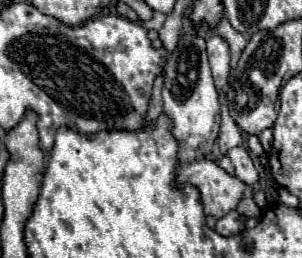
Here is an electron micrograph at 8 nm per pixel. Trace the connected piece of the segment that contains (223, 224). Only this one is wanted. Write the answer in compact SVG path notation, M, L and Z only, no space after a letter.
M232 211L228 215L224 215L222 219L216 221L216 233L220 233L222 237L230 237L240 233L240 215L238 211Z

